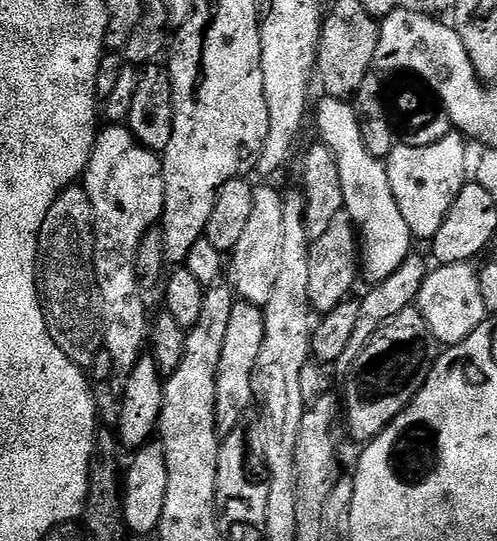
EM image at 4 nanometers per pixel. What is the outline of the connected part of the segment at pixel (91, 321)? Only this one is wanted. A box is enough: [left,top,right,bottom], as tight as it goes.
[36,185,104,369]

